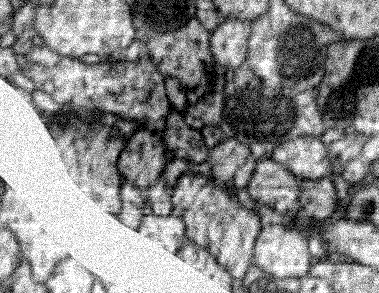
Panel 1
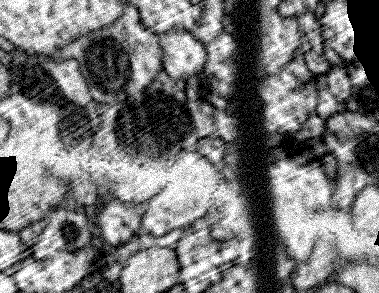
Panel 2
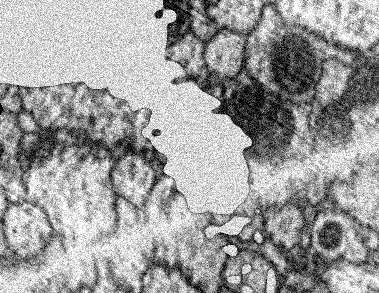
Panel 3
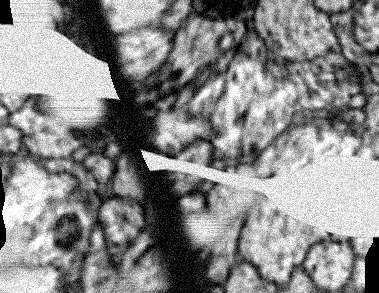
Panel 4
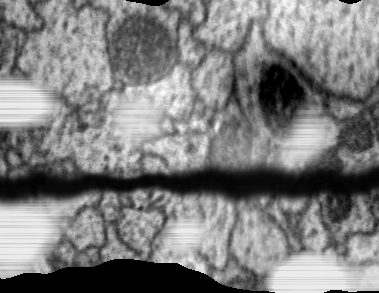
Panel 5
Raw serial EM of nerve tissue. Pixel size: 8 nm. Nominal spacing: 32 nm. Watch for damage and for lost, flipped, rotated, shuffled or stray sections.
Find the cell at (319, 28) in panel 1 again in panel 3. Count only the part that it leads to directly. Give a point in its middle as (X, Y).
(282, 58)

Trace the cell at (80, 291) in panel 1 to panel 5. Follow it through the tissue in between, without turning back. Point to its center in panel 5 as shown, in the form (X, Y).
(84, 231)

